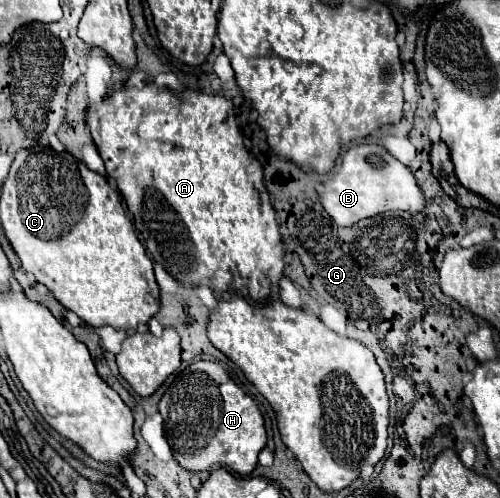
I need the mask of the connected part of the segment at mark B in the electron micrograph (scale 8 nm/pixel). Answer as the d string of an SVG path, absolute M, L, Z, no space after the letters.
M361 143L351 145L335 173L323 183L323 193L319 195L321 205L331 215L331 219L341 227L351 227L359 219L375 217L385 211L421 211L425 205L425 199L417 187L417 181L407 165L399 163L395 157L391 157L383 147L375 143Z

